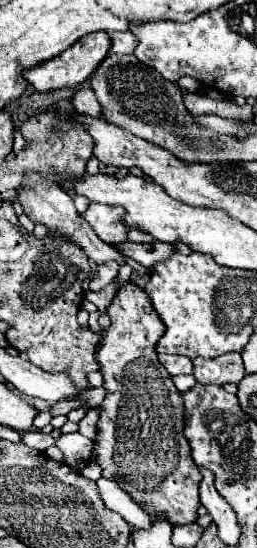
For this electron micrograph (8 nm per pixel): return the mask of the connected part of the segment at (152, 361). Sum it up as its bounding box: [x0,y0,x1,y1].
[95,284,201,524]

